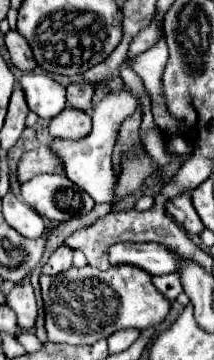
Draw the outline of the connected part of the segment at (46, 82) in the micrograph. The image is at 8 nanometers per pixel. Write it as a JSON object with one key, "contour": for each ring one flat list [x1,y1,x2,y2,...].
{"contour":[[25,74,21,78,29,108,41,118,55,118,61,110,69,108,65,98,65,86,45,74]]}

